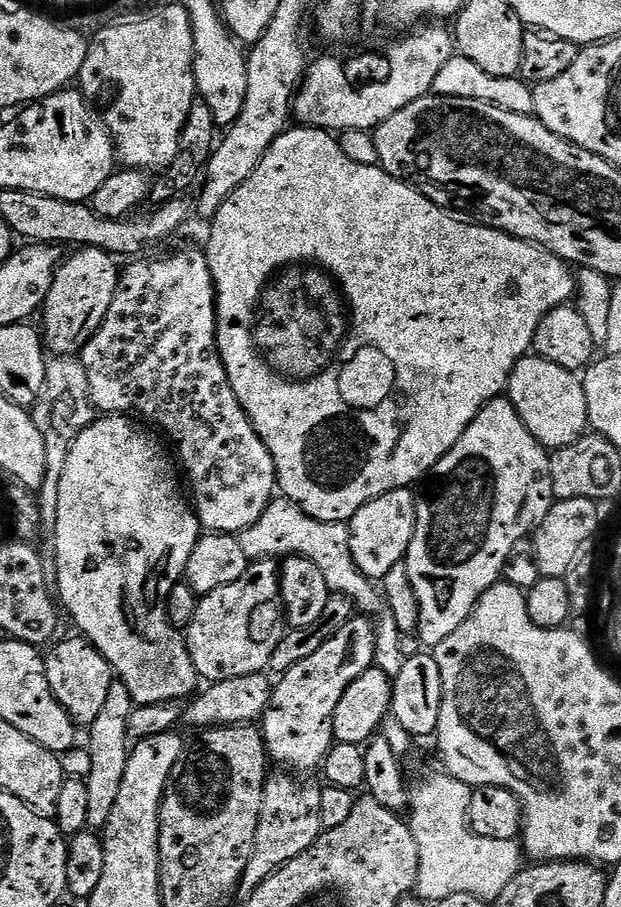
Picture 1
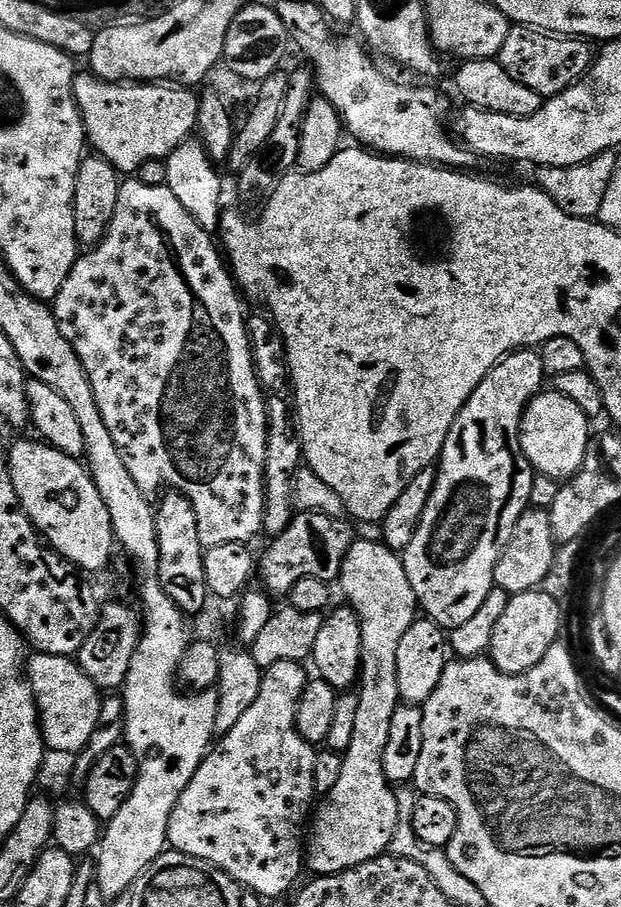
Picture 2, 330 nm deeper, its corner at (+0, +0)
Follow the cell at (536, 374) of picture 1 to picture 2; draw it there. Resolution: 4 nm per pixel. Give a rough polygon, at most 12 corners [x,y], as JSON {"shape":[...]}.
{"shape":[[544,390],[524,407],[520,445],[539,475],[579,472],[590,417]]}

